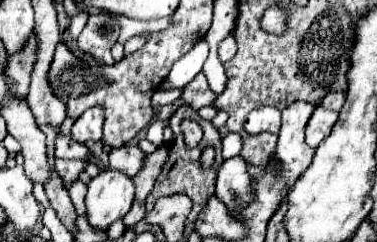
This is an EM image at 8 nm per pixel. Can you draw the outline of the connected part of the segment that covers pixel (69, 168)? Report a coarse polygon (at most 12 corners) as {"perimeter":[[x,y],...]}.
{"perimeter":[[56,160],[56,172],[64,184],[78,180],[86,170],[80,160]]}

